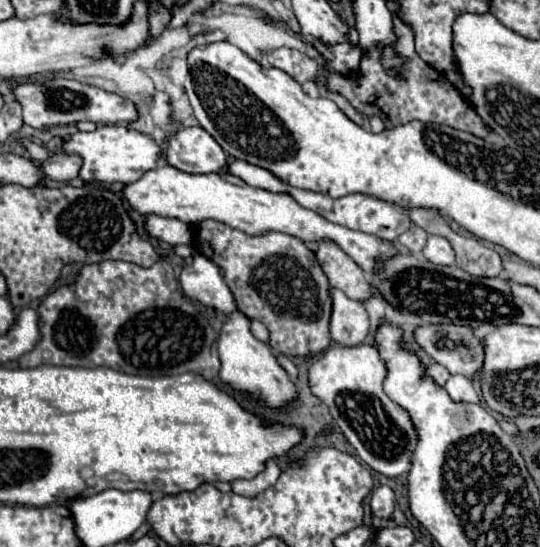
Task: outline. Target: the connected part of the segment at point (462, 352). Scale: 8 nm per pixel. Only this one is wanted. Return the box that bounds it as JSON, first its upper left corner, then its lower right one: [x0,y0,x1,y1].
[413,324,485,382]

